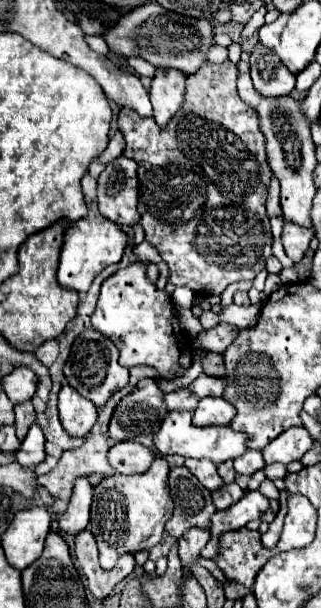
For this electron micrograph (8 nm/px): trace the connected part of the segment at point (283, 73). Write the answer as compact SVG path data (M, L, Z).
M257 43L253 47L249 61L251 61L251 79L261 95L283 97L293 91L295 75L263 43Z

